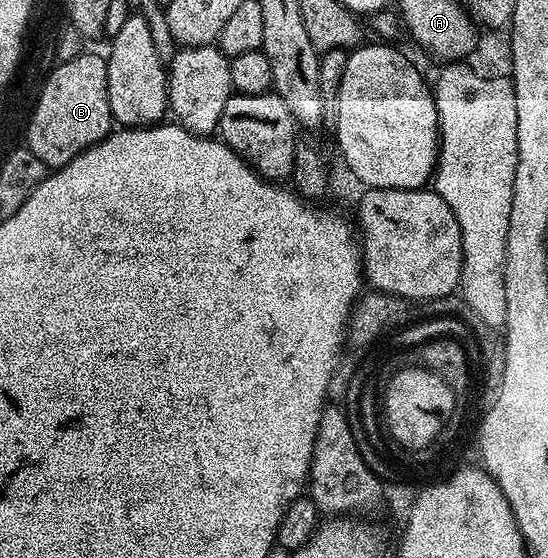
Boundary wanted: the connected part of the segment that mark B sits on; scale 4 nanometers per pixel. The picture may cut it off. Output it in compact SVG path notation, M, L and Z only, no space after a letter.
M84 51L77 59L62 62L61 67L49 75L51 85L46 84L43 105L35 113L35 129L31 129L29 140L35 145L35 153L44 159L52 170L68 165L98 141L104 141L112 132L113 122L109 111L107 94L106 56Z

